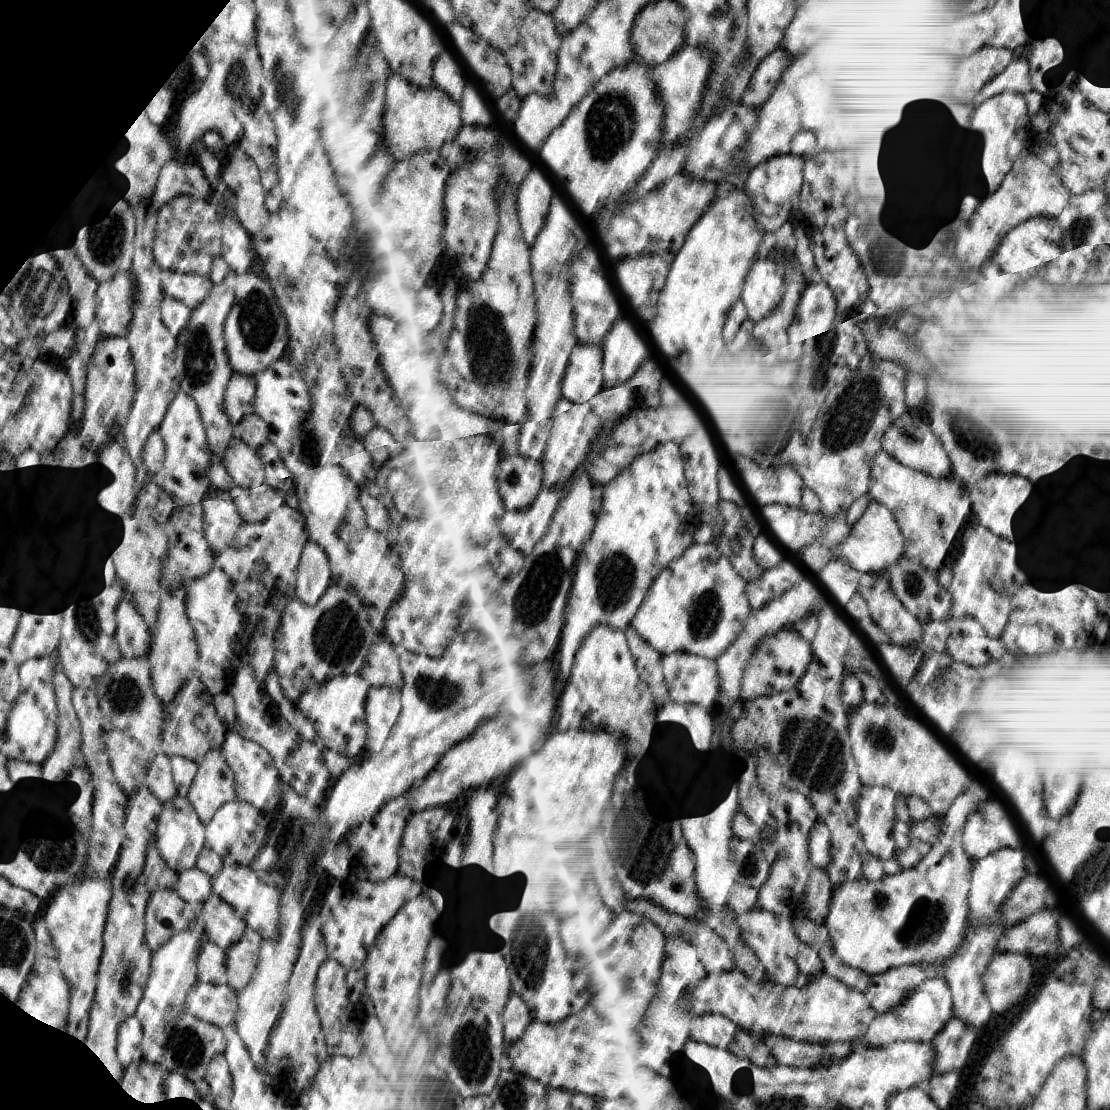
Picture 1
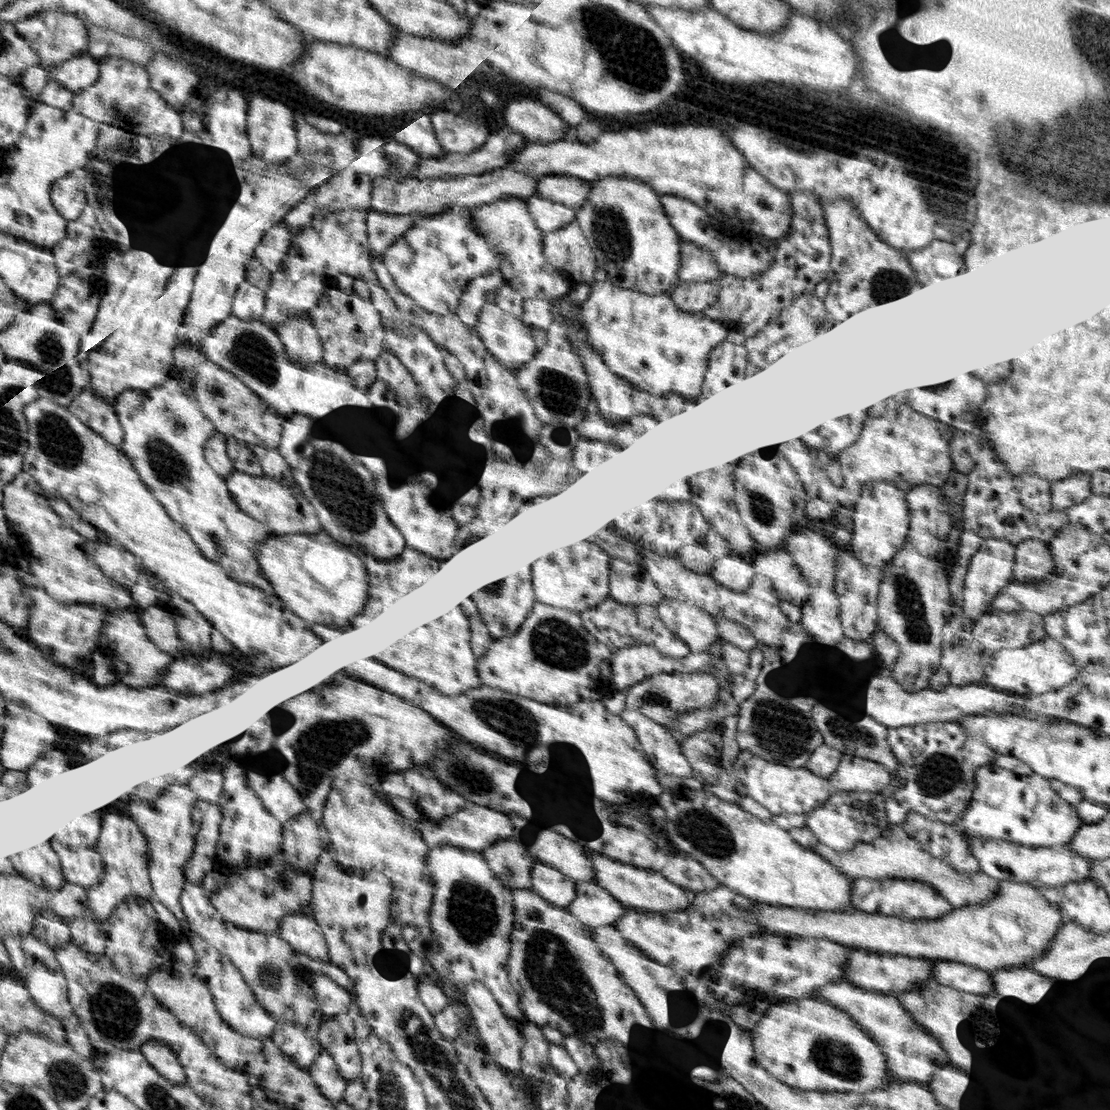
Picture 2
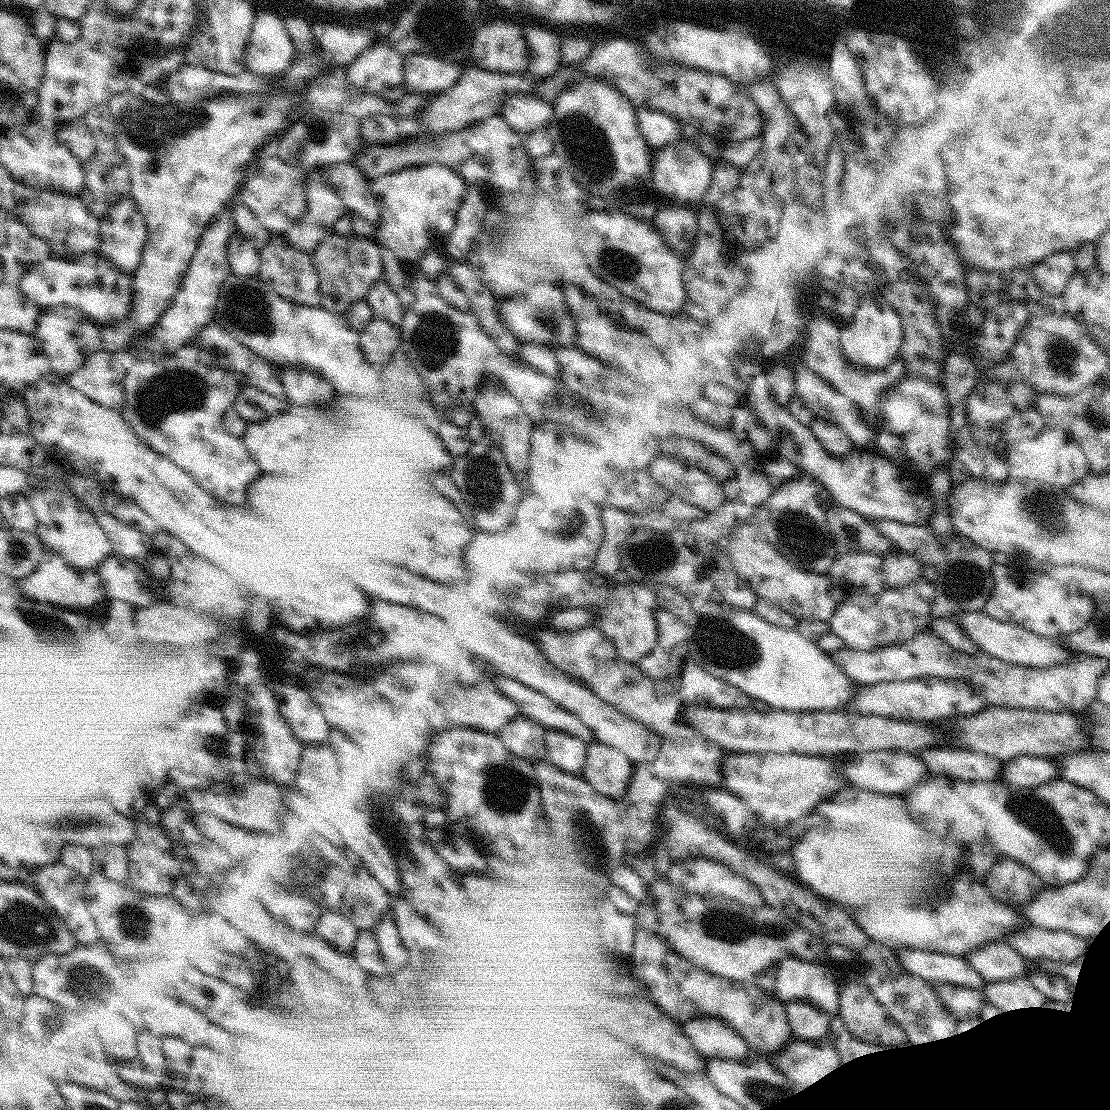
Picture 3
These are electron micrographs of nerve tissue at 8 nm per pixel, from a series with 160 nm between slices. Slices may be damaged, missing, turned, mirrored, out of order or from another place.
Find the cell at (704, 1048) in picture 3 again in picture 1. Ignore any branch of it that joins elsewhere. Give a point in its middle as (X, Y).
(416, 118)

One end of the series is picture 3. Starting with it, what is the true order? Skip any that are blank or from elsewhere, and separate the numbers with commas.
3, 2, 1

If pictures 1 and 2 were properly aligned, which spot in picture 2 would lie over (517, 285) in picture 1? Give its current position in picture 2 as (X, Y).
(636, 1015)

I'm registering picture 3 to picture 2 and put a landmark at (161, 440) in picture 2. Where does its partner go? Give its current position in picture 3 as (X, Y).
(174, 407)

